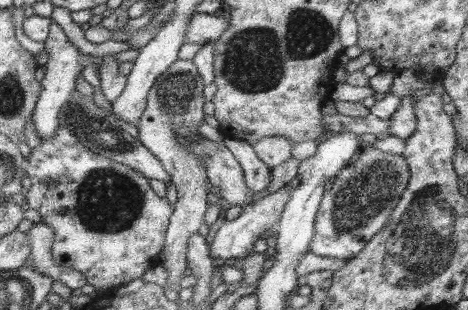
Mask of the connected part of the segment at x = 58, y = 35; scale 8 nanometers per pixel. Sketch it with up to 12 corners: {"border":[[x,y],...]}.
{"border":[[49,18],[43,90],[31,118],[49,140],[75,92],[81,52]]}

